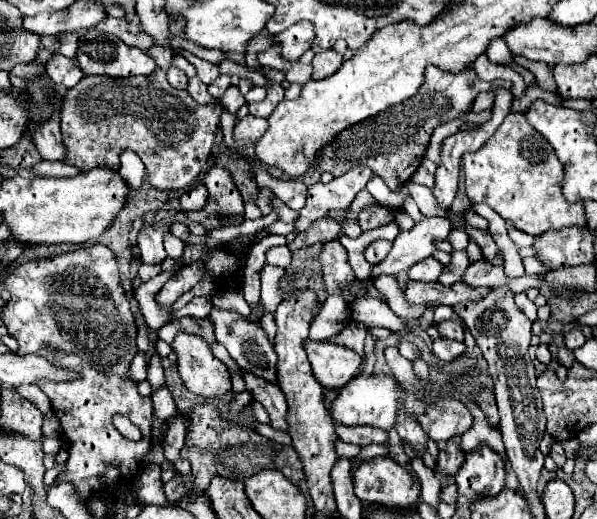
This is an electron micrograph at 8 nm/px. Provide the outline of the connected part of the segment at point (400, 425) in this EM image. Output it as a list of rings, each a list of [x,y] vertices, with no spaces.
[[[399,410],[397,420],[395,420],[395,430],[399,432],[403,440],[409,440],[415,448],[421,448],[421,452],[425,450],[425,440],[429,440],[429,436],[425,436],[419,422],[405,410]]]

